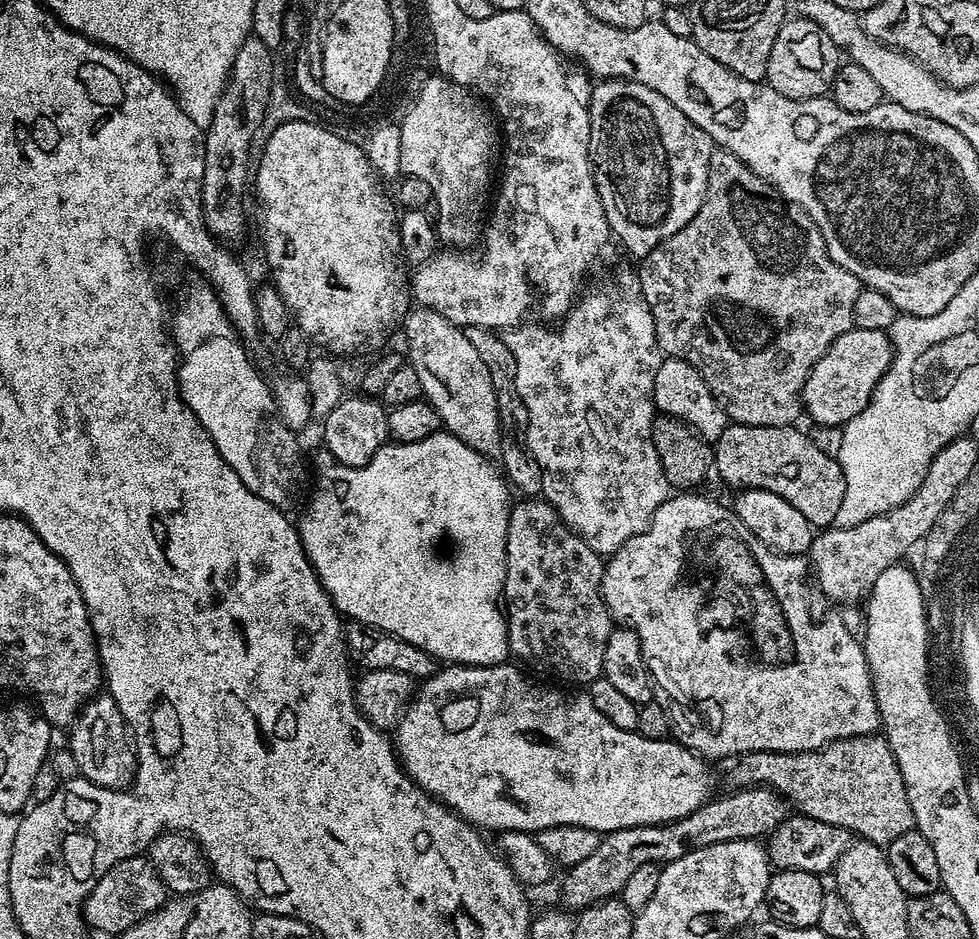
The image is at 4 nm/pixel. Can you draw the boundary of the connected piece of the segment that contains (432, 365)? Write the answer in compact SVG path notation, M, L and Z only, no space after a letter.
M423 306L417 309L417 312L416 309L409 311L408 315L403 317L402 335L406 341L407 359L412 368L418 370L418 382L422 382L423 399L438 410L441 425L451 435L471 446L473 452L480 452L489 458L499 457L502 452L502 421L500 418L502 404L498 399L498 393L490 378L490 370L486 362L482 362L478 350L470 346L470 338L466 338L464 329L442 318L442 314L434 310Z

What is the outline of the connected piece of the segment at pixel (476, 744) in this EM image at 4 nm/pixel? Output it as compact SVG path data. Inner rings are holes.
M444 666L437 670L433 676L428 677L427 681L421 683L419 687L415 689L412 697L412 703L404 711L404 715L400 717L400 721L396 724L394 729L394 747L396 755L401 764L404 765L404 771L407 772L409 778L414 781L423 792L429 792L432 796L436 797L440 803L446 805L446 807L457 812L464 820L469 824L481 829L487 830L487 828L496 828L495 830L539 830L542 828L553 828L554 826L586 826L587 828L595 828L597 832L601 834L607 834L610 832L617 832L620 828L633 828L634 826L646 826L647 824L663 824L665 826L672 823L674 820L681 820L686 818L691 812L703 807L708 803L712 792L712 772L707 768L709 765L705 763L703 759L697 753L693 752L691 748L678 746L675 739L669 738L666 740L651 740L650 738L642 738L637 732L627 732L622 730L618 726L614 726L614 722L610 722L610 718L606 718L606 714L601 714L600 711L594 706L594 702L587 694L580 694L580 696L563 696L560 692L555 692L552 688L543 688L540 684L524 684L524 680L520 676L516 676L516 672L509 666L489 666L487 668L477 668L475 666Z

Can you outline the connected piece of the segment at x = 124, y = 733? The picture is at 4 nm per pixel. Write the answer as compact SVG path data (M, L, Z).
M97 694L84 705L76 714L76 720L72 723L70 731L67 733L67 748L74 754L76 771L83 779L91 784L97 784L103 788L114 788L124 790L136 779L136 749L130 739L130 729L124 722L124 716L120 713L118 702L107 694Z

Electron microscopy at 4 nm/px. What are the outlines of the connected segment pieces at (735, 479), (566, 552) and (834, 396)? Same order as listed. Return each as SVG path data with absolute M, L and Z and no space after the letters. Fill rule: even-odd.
M729 423L728 429L714 444L714 472L735 490L757 488L786 498L794 510L798 510L811 522L813 529L824 530L835 525L838 518L838 510L842 507L842 498L846 494L846 478L840 469L839 459L822 454L822 450L814 446L811 435L804 433L803 436L798 429L796 426L771 428Z
M524 498L519 502L521 504L513 503L508 513L508 561L506 578L502 581L511 655L560 680L587 686L603 677L606 642L614 627L602 594L605 561L578 533L564 525L564 519L547 499Z
M853 326L850 331L837 338L830 346L830 350L826 350L826 354L814 366L814 370L810 370L810 374L806 378L806 386L802 393L802 408L806 416L812 419L811 423L813 425L839 424L843 426L850 423L858 414L862 414L862 410L870 402L878 382L888 373L893 355L894 349L887 331L879 332Z

